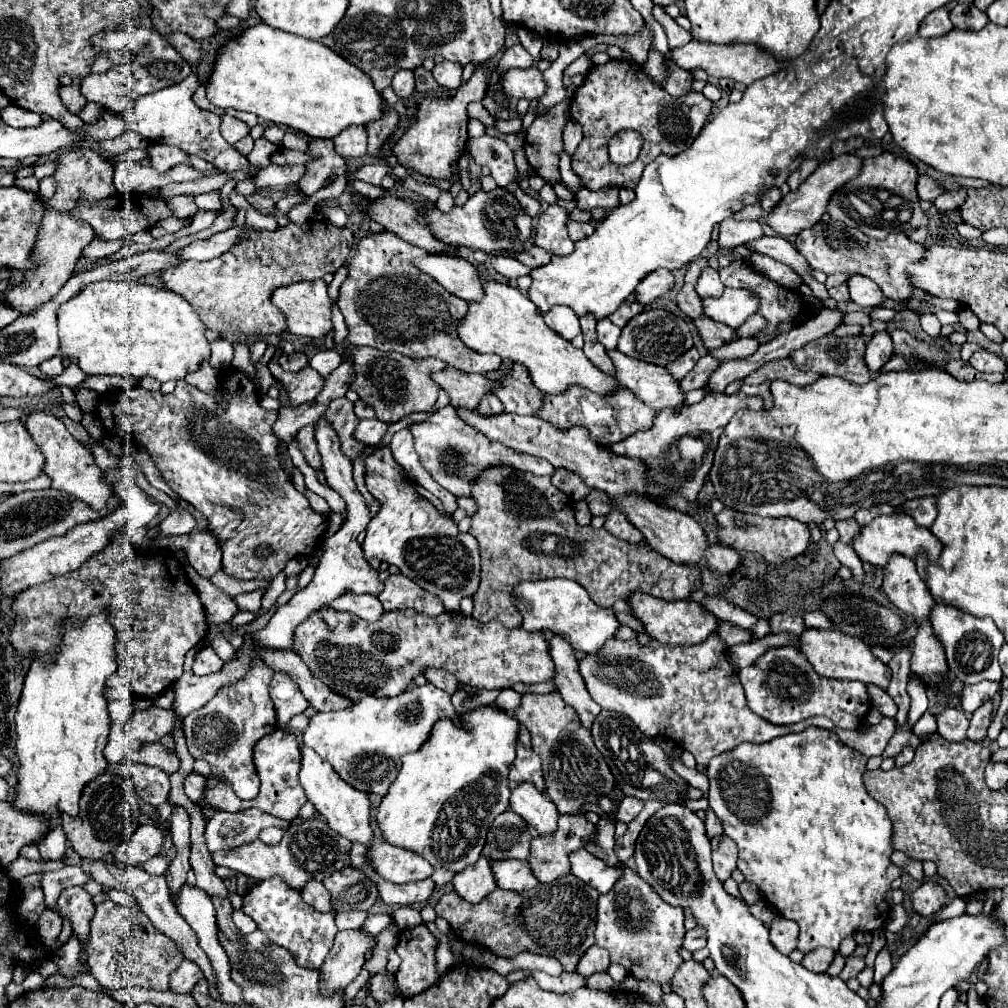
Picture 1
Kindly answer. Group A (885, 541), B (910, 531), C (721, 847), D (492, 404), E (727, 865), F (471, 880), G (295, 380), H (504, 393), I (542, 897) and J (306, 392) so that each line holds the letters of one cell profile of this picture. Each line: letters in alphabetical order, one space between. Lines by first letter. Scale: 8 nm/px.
A B
C E
D
F
G J
H
I

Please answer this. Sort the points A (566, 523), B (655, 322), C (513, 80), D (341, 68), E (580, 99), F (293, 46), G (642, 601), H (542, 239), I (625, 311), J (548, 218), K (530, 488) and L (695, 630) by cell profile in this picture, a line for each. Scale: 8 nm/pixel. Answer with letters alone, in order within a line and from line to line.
A K
B
C
D F
E
G L
H J
I

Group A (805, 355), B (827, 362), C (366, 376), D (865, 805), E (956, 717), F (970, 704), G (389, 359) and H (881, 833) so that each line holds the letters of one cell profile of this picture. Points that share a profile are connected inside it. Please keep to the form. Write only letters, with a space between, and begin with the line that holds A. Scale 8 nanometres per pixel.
A B
C G
D H
E
F

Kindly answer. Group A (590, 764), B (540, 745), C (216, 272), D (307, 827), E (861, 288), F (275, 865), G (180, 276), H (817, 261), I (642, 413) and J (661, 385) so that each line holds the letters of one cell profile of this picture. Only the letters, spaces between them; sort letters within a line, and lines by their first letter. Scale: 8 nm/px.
A B
C G
D F
E
H
I
J

